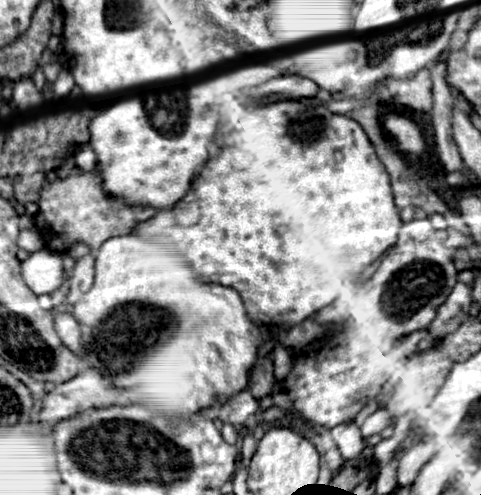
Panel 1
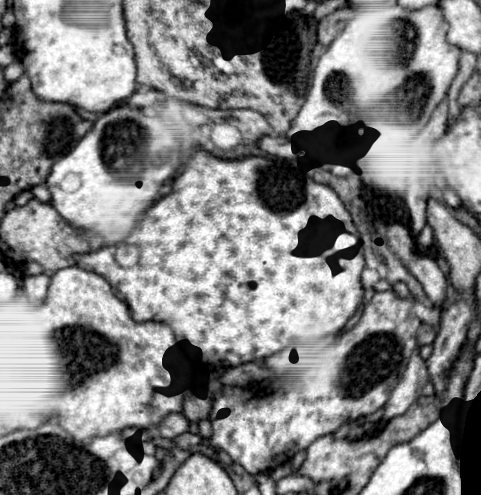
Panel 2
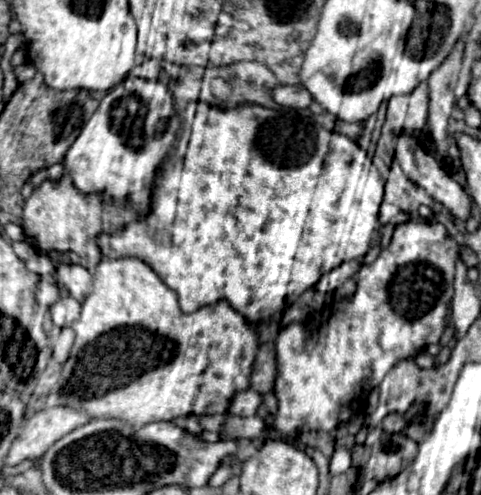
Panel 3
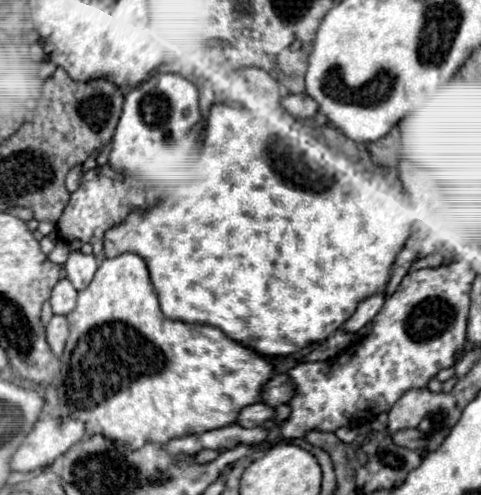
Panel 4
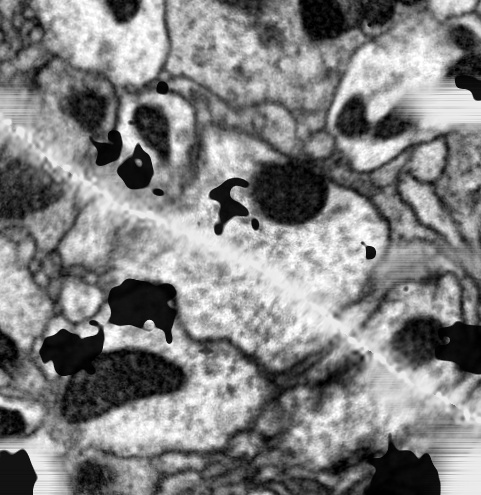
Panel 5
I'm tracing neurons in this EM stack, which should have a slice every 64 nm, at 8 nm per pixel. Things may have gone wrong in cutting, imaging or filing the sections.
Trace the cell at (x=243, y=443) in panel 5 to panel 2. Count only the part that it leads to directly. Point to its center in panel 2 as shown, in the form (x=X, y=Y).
(x=173, y=425)

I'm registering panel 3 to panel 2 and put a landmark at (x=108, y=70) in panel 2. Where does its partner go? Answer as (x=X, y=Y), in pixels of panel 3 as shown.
(x=112, y=50)

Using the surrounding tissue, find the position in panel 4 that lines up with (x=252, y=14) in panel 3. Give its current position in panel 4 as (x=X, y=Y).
(x=260, y=21)

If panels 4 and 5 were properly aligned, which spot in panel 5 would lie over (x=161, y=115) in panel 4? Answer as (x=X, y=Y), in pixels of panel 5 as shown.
(x=158, y=132)

